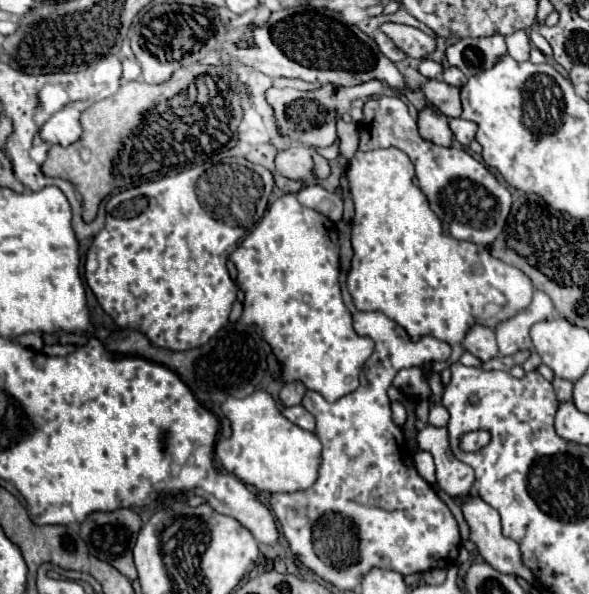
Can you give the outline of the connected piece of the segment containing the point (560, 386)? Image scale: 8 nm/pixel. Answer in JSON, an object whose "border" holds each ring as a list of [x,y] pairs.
{"border":[[[554,379],[554,391],[556,391],[556,397],[560,403],[566,403],[566,401],[572,401],[572,381],[564,381],[564,379]]]}

